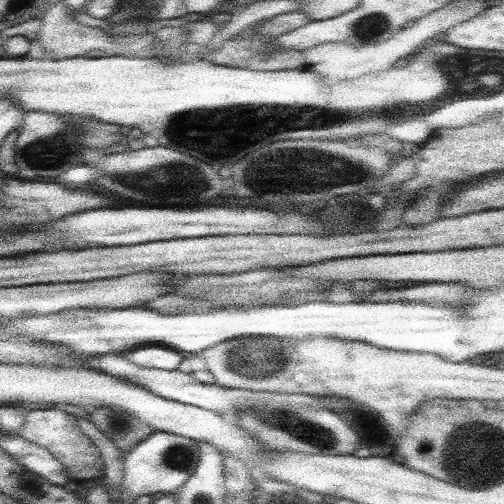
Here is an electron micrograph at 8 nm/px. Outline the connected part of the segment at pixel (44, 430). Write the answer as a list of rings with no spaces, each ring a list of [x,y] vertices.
[[[50,408],[46,412],[30,410],[19,433],[24,440],[48,448],[67,468],[71,485],[80,480],[101,479],[105,472],[105,464],[100,449],[80,430],[79,422],[80,418],[76,414],[68,414],[68,412],[58,410],[58,408]]]

